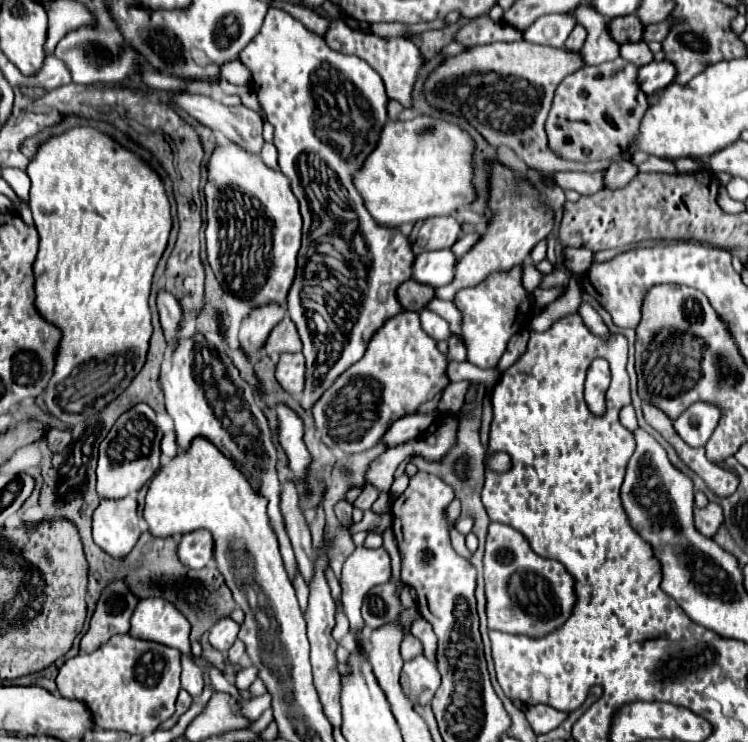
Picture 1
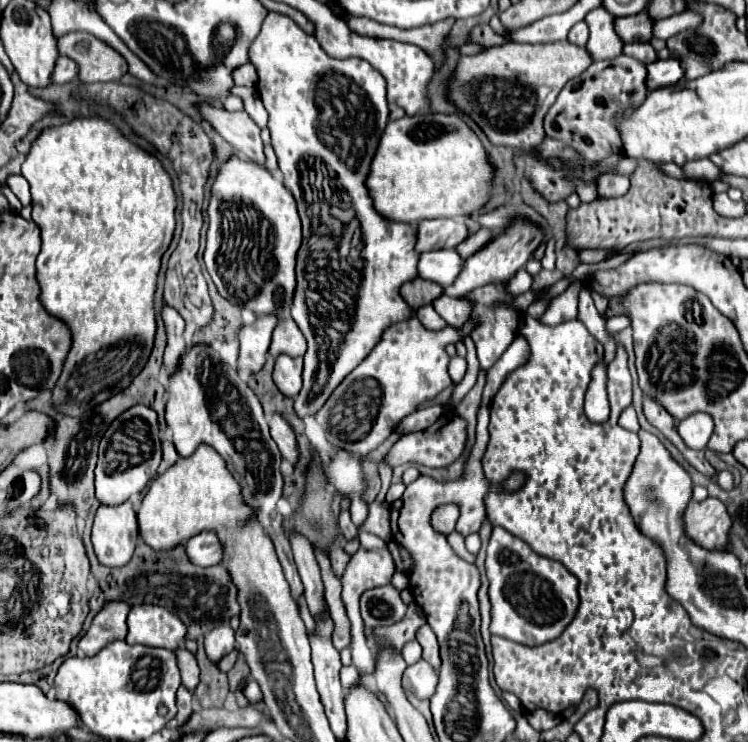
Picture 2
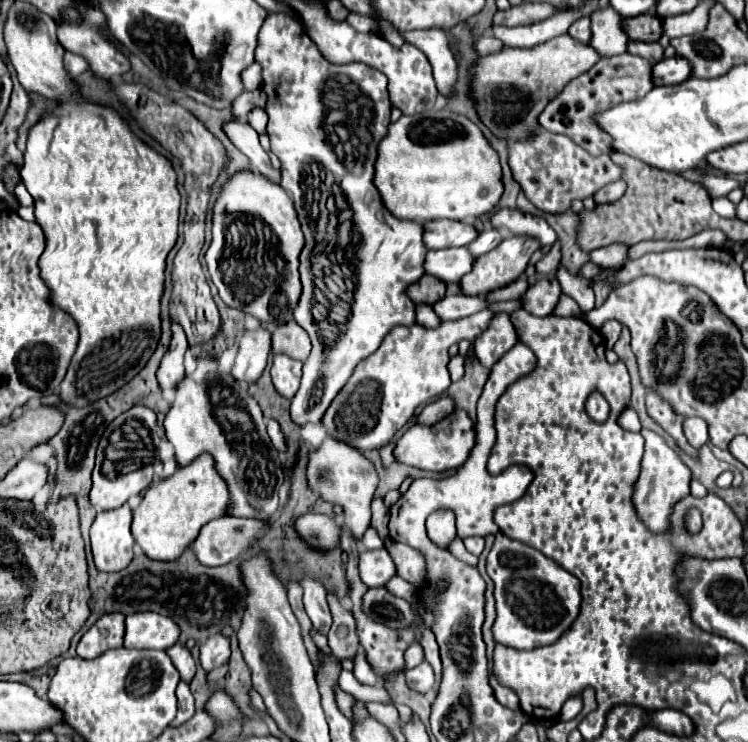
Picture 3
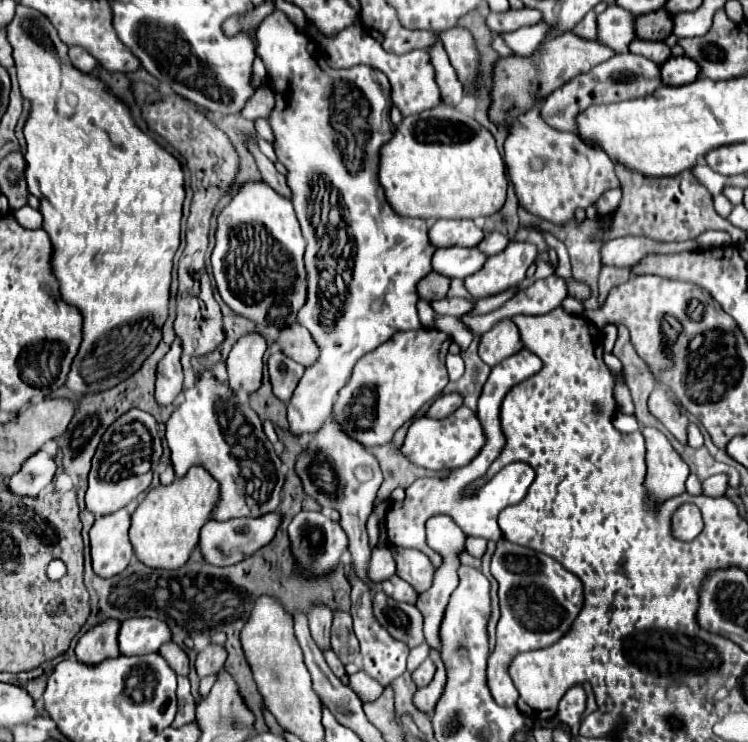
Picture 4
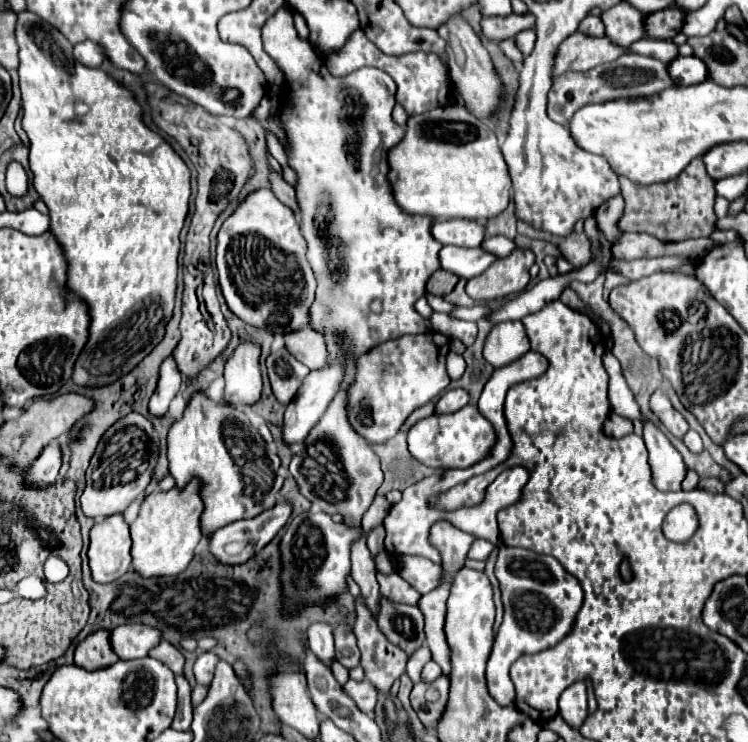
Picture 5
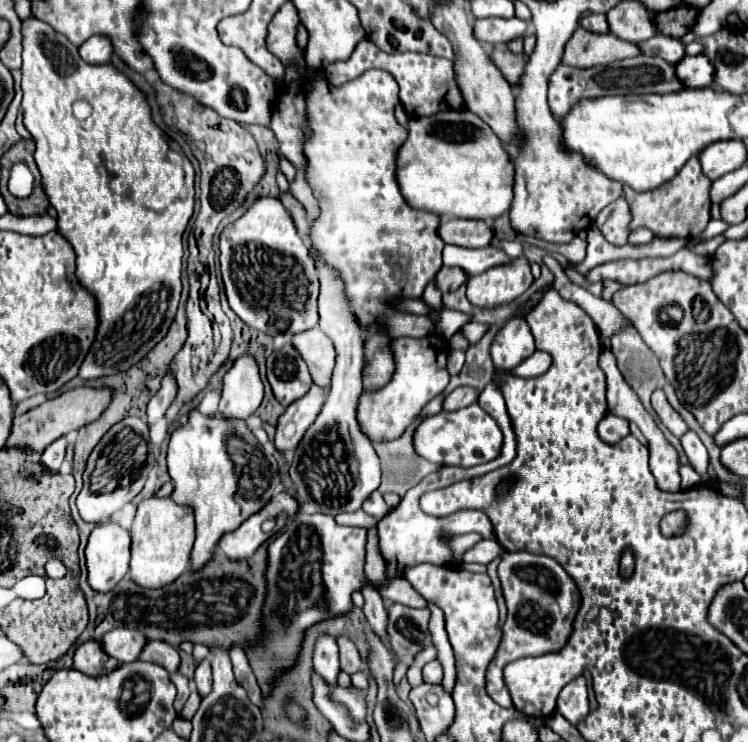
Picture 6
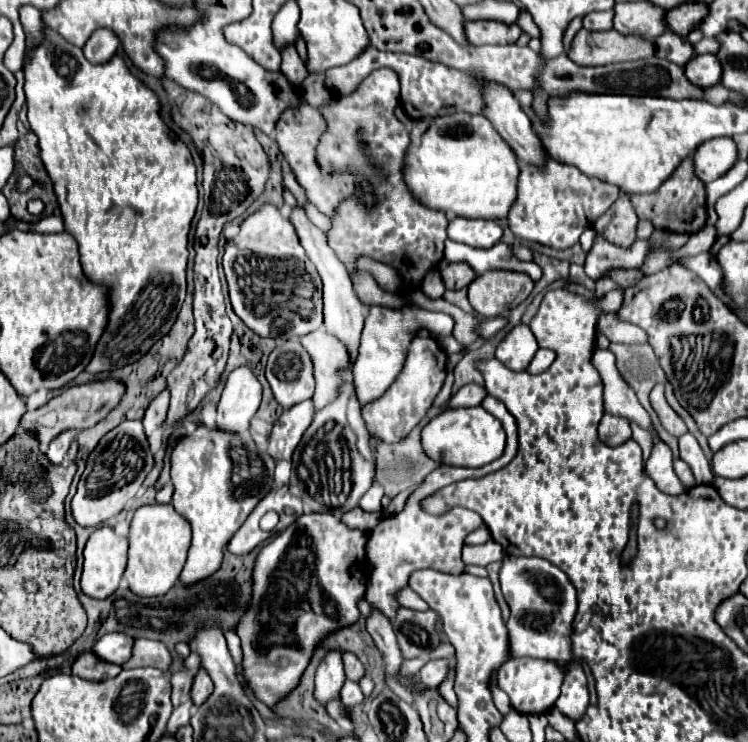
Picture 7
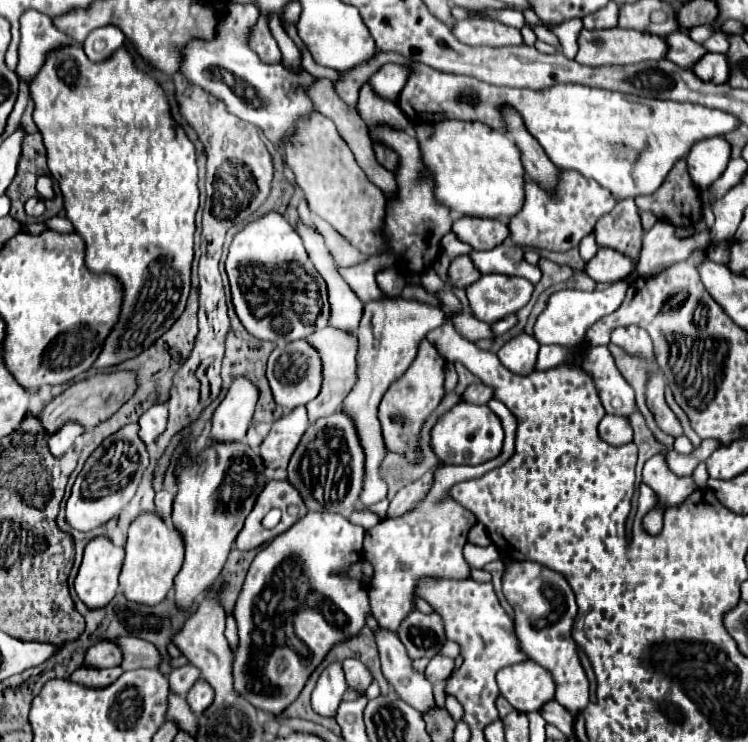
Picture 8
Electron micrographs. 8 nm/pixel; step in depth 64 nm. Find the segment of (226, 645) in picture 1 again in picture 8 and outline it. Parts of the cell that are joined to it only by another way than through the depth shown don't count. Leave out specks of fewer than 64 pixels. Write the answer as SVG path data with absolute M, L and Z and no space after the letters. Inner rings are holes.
M202 680L196 682L196 684L192 686L192 690L188 692L188 696L186 696L186 702L188 702L190 710L192 710L196 716L204 714L206 708L212 704L212 700L214 700L214 690L210 688L208 682L202 682Z

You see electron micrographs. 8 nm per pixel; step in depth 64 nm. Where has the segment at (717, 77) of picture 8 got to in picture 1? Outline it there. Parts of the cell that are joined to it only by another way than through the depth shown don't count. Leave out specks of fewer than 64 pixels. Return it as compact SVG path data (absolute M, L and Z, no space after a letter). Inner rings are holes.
M666 60L650 62L650 64L642 66L640 74L638 74L640 86L648 96L662 90L662 86L668 86L670 82L674 82L674 78L676 78L676 68L674 68L674 64L670 64Z

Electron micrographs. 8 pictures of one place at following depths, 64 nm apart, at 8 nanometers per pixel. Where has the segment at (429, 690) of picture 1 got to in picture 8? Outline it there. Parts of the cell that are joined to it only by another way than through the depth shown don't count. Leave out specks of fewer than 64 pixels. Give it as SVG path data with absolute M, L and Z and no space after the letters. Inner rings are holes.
M438 654L430 660L424 674L426 674L426 678L430 678L430 682L440 682L440 680L446 680L452 672L454 672L454 660Z

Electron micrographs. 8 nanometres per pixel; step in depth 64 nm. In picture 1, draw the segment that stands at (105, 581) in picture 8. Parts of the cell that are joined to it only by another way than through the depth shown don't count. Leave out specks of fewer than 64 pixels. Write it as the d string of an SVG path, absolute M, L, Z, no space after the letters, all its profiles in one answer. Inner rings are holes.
M126 496L122 500L102 500L94 510L92 520L96 546L114 560L124 560L142 534L134 496Z

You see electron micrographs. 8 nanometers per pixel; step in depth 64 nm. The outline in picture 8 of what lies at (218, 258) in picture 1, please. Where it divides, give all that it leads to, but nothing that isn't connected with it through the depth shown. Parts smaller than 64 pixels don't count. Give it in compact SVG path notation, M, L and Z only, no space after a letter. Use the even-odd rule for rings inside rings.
M268 212L234 236L226 258L226 272L236 314L254 338L292 342L328 326L330 302L326 282L314 270L296 230L278 212Z

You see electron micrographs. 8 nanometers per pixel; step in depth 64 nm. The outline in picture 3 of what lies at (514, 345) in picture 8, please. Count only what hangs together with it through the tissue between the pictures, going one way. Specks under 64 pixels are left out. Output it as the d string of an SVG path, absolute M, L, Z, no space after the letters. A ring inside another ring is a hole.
M496 314L488 330L482 332L474 342L474 352L484 366L494 366L514 344L518 334L508 318L508 314Z

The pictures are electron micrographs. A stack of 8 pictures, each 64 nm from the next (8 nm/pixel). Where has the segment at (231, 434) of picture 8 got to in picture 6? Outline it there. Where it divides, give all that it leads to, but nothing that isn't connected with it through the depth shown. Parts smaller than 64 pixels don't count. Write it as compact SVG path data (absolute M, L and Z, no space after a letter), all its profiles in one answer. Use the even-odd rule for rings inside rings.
M240 356L224 376L220 416L226 420L248 420L262 402L262 380L256 360Z

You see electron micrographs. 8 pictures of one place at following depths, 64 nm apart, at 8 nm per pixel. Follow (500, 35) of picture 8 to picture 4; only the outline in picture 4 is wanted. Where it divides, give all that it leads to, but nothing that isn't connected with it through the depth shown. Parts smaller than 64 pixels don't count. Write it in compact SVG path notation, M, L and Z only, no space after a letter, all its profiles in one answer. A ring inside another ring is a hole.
M522 8L522 10L508 10L508 12L502 12L502 14L492 12L486 18L486 26L494 34L506 34L506 32L514 32L522 26L538 24L540 20L542 20L542 14L538 14L538 10Z

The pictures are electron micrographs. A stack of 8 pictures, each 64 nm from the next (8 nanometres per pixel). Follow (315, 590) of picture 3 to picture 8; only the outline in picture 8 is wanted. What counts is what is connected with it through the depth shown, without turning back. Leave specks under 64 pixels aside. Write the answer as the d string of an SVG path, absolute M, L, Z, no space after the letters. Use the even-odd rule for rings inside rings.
M336 662L328 666L320 676L312 692L312 710L320 716L334 718L344 692L346 692L346 682L342 678L342 666Z

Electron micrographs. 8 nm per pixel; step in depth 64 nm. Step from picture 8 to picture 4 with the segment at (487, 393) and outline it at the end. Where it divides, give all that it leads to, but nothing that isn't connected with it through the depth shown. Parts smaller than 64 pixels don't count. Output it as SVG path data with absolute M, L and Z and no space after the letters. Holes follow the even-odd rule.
M452 392L452 394L442 394L440 398L434 400L434 404L428 408L426 416L432 416L432 418L444 418L444 416L450 416L454 410L458 410L462 406L464 398L462 394L458 392Z

